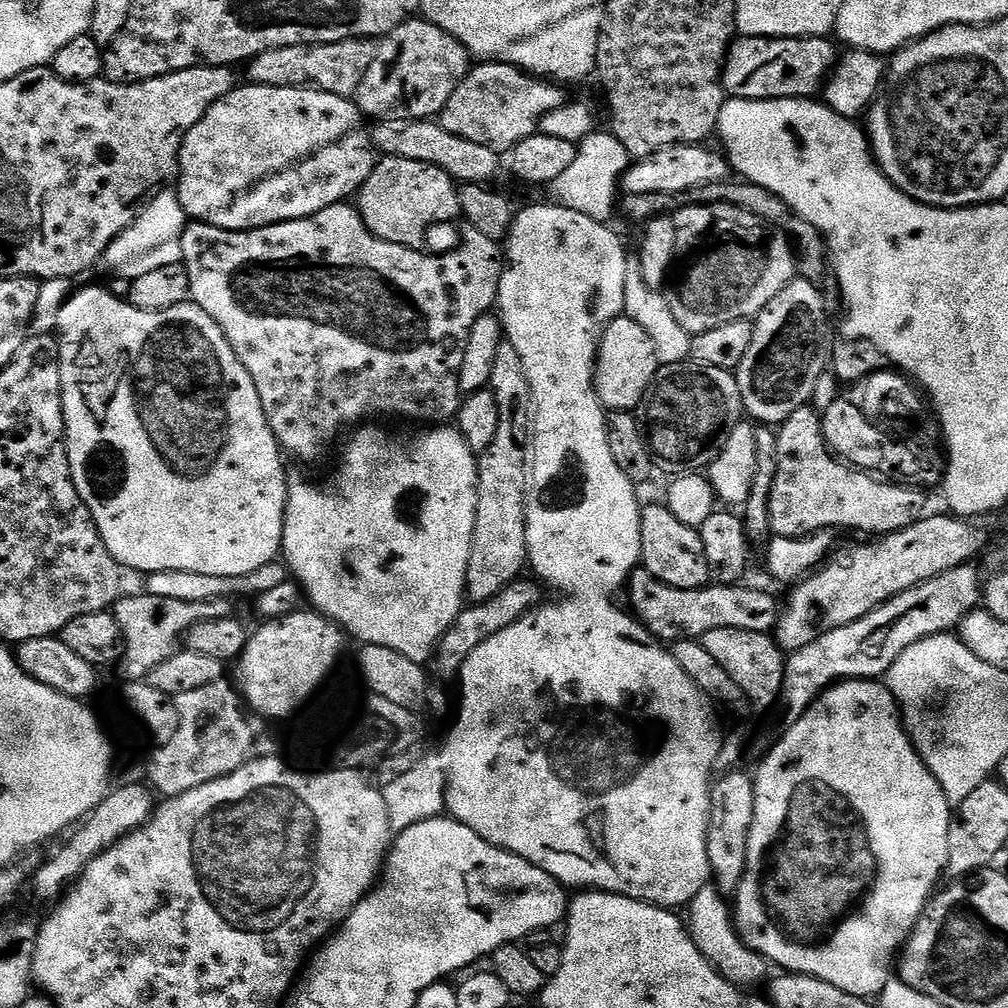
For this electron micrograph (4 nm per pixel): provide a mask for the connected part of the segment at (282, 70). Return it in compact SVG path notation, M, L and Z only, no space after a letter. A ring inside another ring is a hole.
M372 38L343 40L333 44L299 44L266 50L247 61L248 84L261 84L271 88L317 88L349 98L355 97L366 70L374 63L377 41Z

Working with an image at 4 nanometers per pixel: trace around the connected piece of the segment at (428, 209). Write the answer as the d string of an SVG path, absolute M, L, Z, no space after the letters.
M387 156L377 159L370 178L358 193L358 211L364 224L379 240L416 248L419 240L435 224L448 224L460 216L460 194L457 181L426 162Z

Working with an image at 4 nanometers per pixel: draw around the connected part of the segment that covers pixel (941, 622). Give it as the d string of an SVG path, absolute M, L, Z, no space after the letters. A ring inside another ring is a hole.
M975 563L963 564L938 578L930 578L887 600L870 614L822 634L810 646L791 653L784 662L782 709L788 718L801 716L821 692L841 680L875 680L887 677L890 666L914 642L948 634L960 625L982 600L982 576Z

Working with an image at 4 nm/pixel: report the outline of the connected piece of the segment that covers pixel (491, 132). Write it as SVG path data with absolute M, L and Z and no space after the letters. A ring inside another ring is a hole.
M480 62L469 67L466 78L458 82L458 90L450 94L450 102L440 111L438 123L450 134L507 154L518 141L536 135L544 115L565 105L563 91L559 83L522 72L513 64Z

